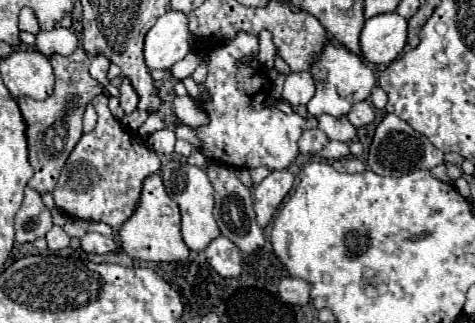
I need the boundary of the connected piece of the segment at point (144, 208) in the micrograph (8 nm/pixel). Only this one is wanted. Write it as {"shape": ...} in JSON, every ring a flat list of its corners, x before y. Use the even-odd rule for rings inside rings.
{"shape":[[152,174,144,180,142,192,132,216,120,226,120,242,124,252,130,258,144,260,144,262,182,262,188,258,190,250,182,240,180,234,180,208,178,204,166,194,162,178]]}

